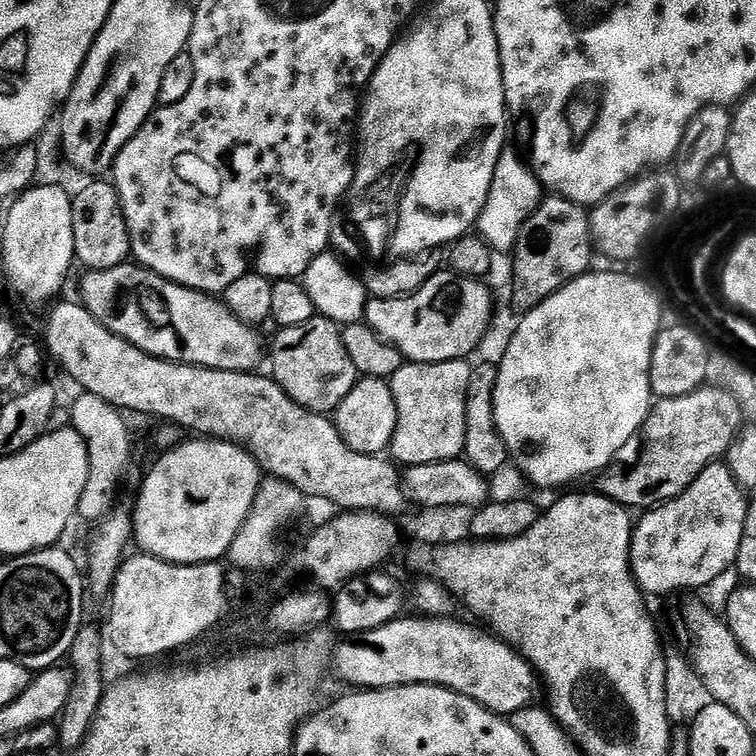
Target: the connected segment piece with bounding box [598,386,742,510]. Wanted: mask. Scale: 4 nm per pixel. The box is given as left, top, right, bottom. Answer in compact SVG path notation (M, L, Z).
M705 386L686 394L682 398L657 399L653 403L647 420L644 421L642 429L644 449L640 452L640 461L629 470L628 476L612 471L601 475L598 491L601 496L610 498L629 510L637 510L636 508L640 508L639 510L655 509L664 501L682 495L696 481L698 474L702 474L702 470L706 470L706 466L717 463L725 455L725 452L735 442L741 431L742 419L739 403L727 387L711 388L711 386Z

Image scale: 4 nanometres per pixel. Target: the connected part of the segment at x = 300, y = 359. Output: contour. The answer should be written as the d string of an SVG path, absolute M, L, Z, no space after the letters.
M315 315L302 326L280 328L272 340L271 379L298 406L321 414L335 413L336 407L350 394L355 386L358 373L346 346L340 337L341 325L335 324L322 315Z

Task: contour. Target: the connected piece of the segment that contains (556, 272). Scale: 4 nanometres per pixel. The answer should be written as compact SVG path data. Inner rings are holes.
M555 194L545 195L534 214L526 218L522 230L518 230L516 244L510 253L512 304L517 308L517 313L534 310L569 282L585 275L593 267L592 256L594 245L589 213L566 198Z

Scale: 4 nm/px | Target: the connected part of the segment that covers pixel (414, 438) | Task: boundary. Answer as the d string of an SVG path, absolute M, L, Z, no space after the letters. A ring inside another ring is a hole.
M462 359L433 364L405 362L391 376L394 402L398 406L398 426L394 430L390 456L397 465L433 464L455 460L463 453L466 442L466 394L471 373L472 364Z

